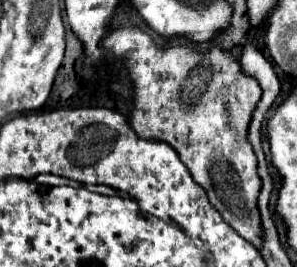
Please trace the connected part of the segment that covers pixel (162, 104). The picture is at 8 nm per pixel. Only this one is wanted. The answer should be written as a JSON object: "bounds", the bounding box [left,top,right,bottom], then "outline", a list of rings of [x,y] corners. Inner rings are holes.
{"bounds":[103,17,265,251],"outline":[[[129,17],[105,35],[103,47],[123,59],[133,83],[129,127],[141,139],[171,145],[189,167],[195,183],[207,191],[225,223],[261,251],[265,243],[257,207],[261,177],[257,173],[257,155],[247,139],[251,115],[261,99],[259,81],[243,73],[239,57],[221,45],[209,51],[197,51],[187,43],[161,49]]]}

